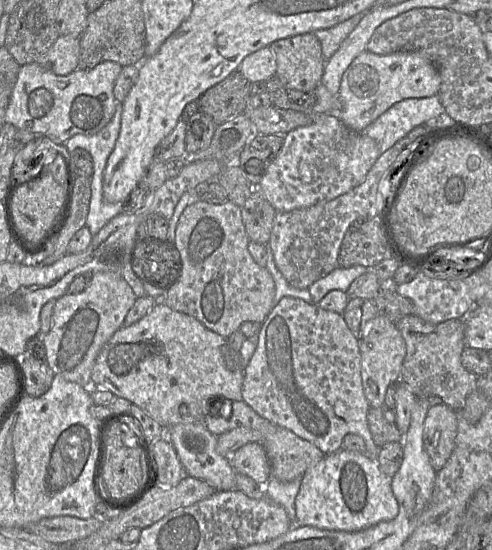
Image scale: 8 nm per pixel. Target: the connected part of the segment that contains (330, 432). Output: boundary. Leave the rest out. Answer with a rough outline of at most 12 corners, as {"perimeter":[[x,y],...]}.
{"perimeter":[[283,297],[242,401],[325,455],[367,422],[342,314]]}

